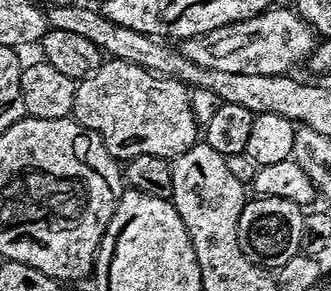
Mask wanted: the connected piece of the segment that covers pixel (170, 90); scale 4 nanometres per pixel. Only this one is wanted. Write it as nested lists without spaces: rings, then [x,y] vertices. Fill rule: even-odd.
[[[121,58],[104,60],[91,74],[77,81],[71,117],[87,130],[93,130],[117,160],[127,160],[134,156],[158,156],[171,160],[189,150],[198,141],[194,110],[190,108],[189,87],[176,78],[153,74],[152,71]]]

